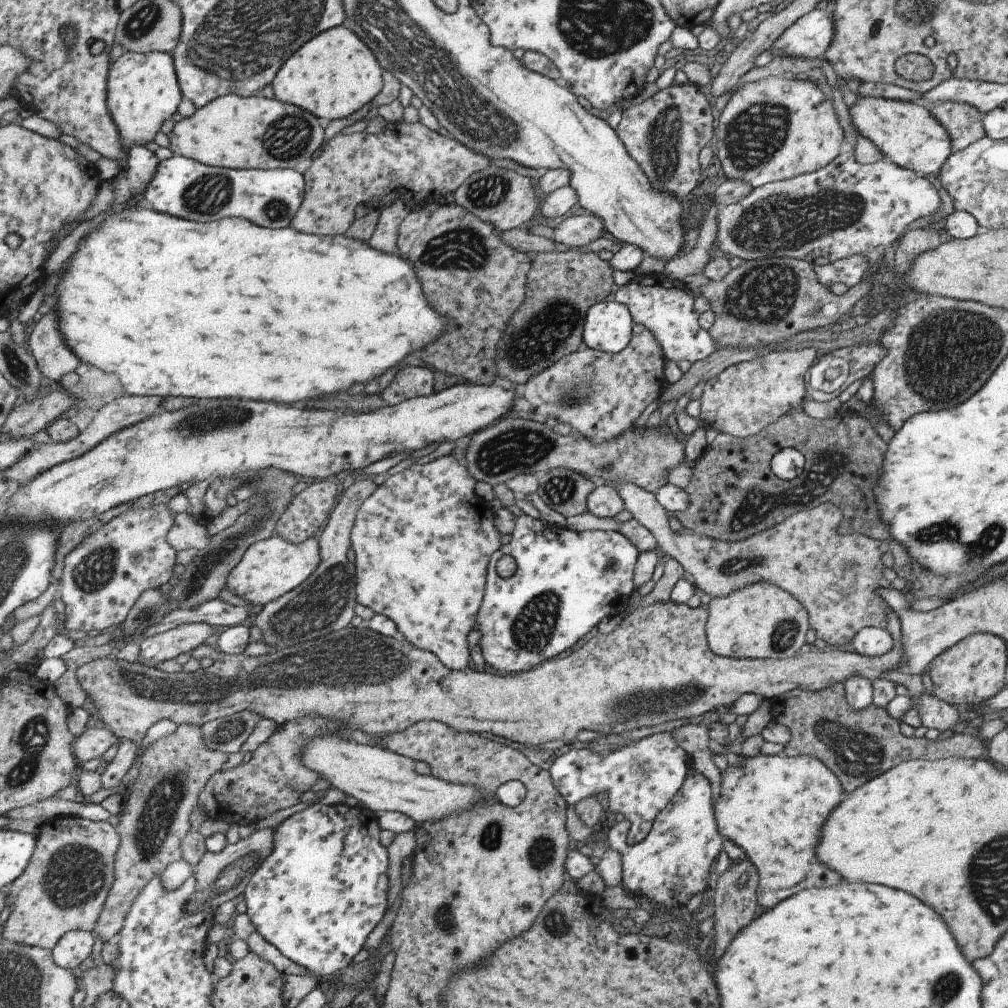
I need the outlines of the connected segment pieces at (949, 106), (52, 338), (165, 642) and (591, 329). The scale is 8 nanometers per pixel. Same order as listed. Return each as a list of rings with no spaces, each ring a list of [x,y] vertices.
[[[951,101],[937,103],[930,115],[945,129],[953,151],[965,148],[985,135],[983,114],[974,106]]]
[[[54,306],[39,320],[27,340],[30,352],[47,378],[61,380],[81,366],[80,357],[65,344]]]
[[[184,623],[164,633],[143,638],[138,642],[139,651],[135,663],[154,668],[167,660],[174,660],[183,652],[191,652],[213,641],[218,634],[215,628],[205,623]]]
[[[601,301],[586,312],[582,342],[590,349],[615,354],[627,346],[633,325],[627,307],[615,301]]]

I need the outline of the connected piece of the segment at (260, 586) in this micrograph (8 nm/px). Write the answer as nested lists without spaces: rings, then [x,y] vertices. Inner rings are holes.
[[[274,534],[271,538],[255,542],[249,547],[241,562],[231,571],[226,586],[249,602],[250,609],[256,613],[303,584],[317,570],[321,562],[320,554],[320,541],[317,537],[296,545]]]

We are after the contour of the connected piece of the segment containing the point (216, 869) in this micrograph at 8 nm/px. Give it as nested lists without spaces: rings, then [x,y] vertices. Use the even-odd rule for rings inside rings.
[[[279,824],[273,828],[255,831],[246,839],[241,839],[233,844],[229,843],[218,853],[207,850],[193,869],[196,877],[196,895],[188,900],[190,908],[203,911],[206,903],[216,907],[227,900],[236,902],[242,897],[253,875],[273,852],[274,830],[278,829],[278,826]]]

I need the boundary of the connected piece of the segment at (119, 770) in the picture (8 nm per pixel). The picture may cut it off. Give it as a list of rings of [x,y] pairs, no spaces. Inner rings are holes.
[[[124,739],[114,759],[105,767],[102,767],[101,780],[103,780],[103,786],[101,787],[115,791],[115,787],[119,786],[123,776],[131,770],[131,766],[135,762],[135,754],[137,754],[137,743]]]

